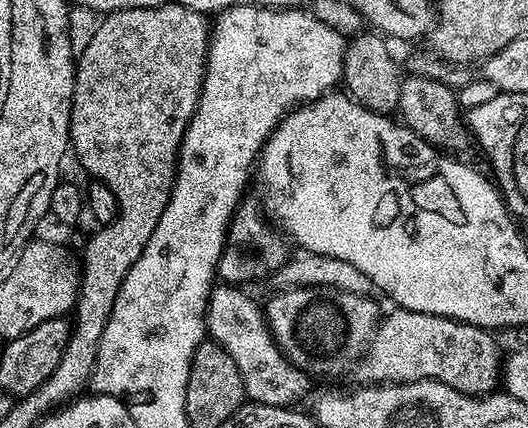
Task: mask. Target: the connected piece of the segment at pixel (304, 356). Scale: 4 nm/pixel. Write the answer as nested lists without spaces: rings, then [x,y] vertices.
[[[297,287],[283,289],[265,305],[267,327],[271,330],[271,338],[275,340],[279,350],[287,356],[290,365],[296,365],[301,372],[312,379],[318,377],[339,377],[342,373],[350,374],[365,356],[369,343],[373,339],[375,329],[381,320],[381,312],[371,302],[370,296],[361,293],[345,293],[327,287]]]

